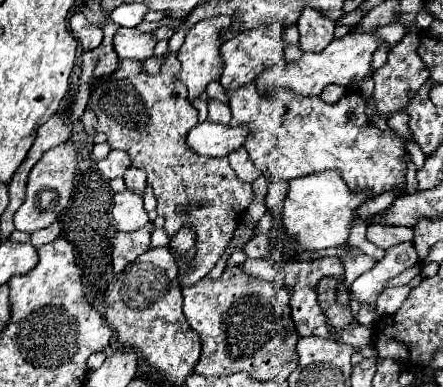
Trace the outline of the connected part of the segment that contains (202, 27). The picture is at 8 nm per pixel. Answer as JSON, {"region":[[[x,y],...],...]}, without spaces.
{"region":[[[212,17],[212,19],[202,19],[192,29],[188,29],[186,39],[176,53],[180,61],[180,73],[176,75],[176,79],[188,87],[188,97],[186,97],[188,101],[194,101],[196,97],[200,97],[210,81],[218,81],[222,73],[222,59],[218,55],[218,47],[220,47],[218,37],[222,29],[226,31],[230,27],[230,23],[232,23],[232,17]]]}

